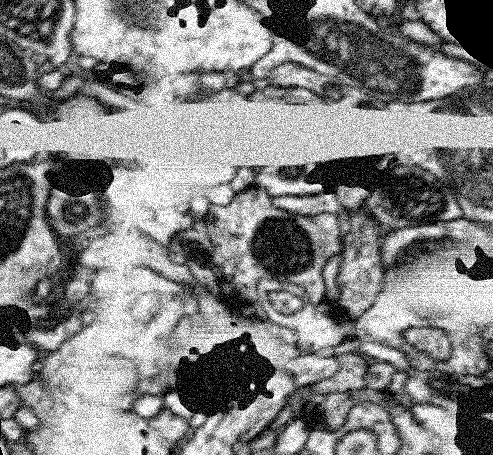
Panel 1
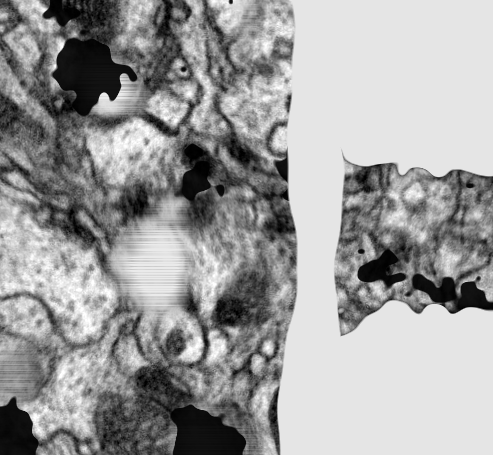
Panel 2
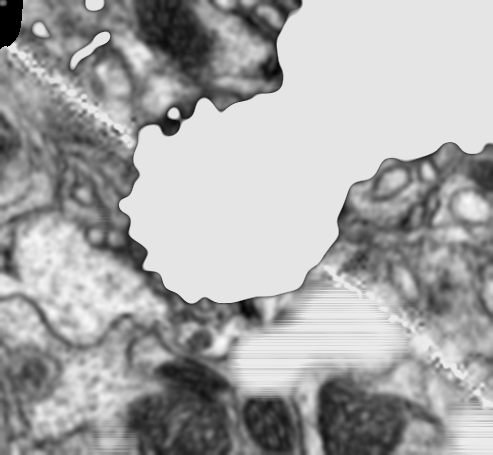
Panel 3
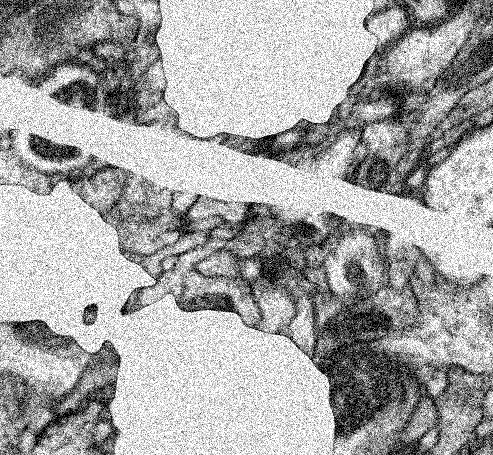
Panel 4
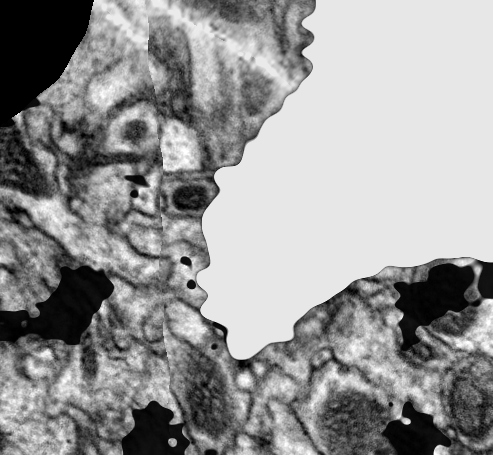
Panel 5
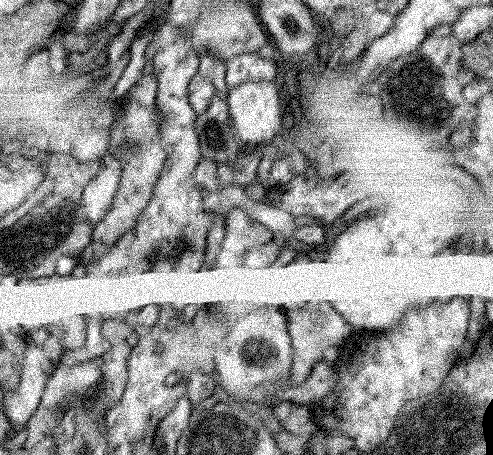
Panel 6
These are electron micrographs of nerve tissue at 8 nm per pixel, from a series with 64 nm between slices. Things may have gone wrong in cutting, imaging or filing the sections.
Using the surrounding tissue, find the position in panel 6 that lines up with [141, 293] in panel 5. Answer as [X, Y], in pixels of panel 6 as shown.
[151, 110]

